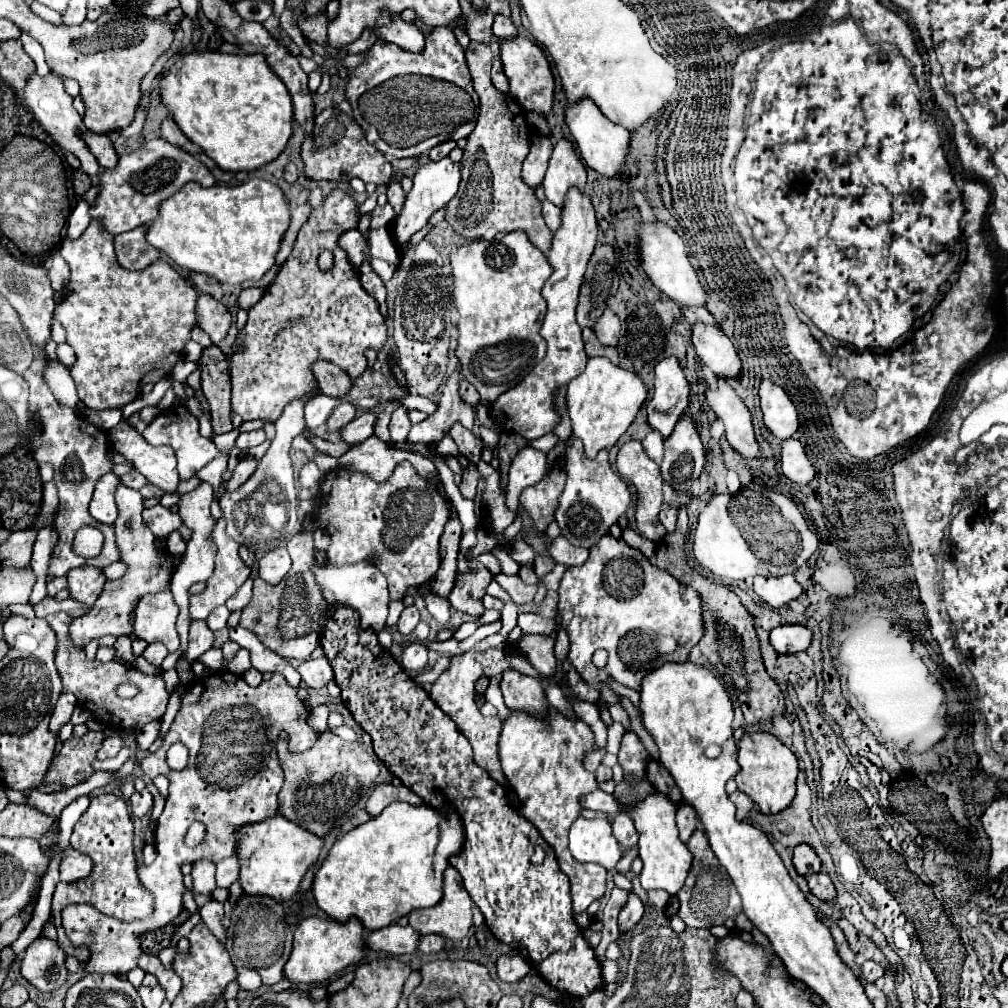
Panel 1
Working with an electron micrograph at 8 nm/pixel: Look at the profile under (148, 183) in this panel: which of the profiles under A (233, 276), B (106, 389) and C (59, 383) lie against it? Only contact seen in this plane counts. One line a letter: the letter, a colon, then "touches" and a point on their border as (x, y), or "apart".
A: touches (177, 193)
B: touches (103, 225)
C: apart

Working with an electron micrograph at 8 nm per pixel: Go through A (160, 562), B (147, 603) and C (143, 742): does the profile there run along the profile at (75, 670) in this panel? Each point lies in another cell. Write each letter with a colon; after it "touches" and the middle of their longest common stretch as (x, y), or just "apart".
A: touches (71, 637)
B: apart
C: touches (147, 723)

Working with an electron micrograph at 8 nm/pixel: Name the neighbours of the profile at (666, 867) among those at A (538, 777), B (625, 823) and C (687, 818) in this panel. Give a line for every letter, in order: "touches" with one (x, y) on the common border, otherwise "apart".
A: touches (586, 794)
B: touches (633, 824)
C: touches (677, 827)

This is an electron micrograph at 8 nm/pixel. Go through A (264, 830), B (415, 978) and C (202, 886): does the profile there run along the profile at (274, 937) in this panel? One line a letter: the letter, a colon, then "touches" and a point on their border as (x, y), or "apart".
A: touches (265, 896)
B: apart
C: apart

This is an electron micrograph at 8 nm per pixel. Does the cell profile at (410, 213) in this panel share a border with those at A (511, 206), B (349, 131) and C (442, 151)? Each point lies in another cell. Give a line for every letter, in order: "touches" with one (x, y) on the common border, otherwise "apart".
A: touches (458, 185)
B: touches (402, 204)
C: touches (439, 159)

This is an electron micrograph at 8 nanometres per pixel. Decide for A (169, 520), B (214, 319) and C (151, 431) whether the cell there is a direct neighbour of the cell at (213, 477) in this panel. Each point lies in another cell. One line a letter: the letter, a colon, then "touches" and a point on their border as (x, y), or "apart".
A: apart
B: apart
C: touches (207, 463)

